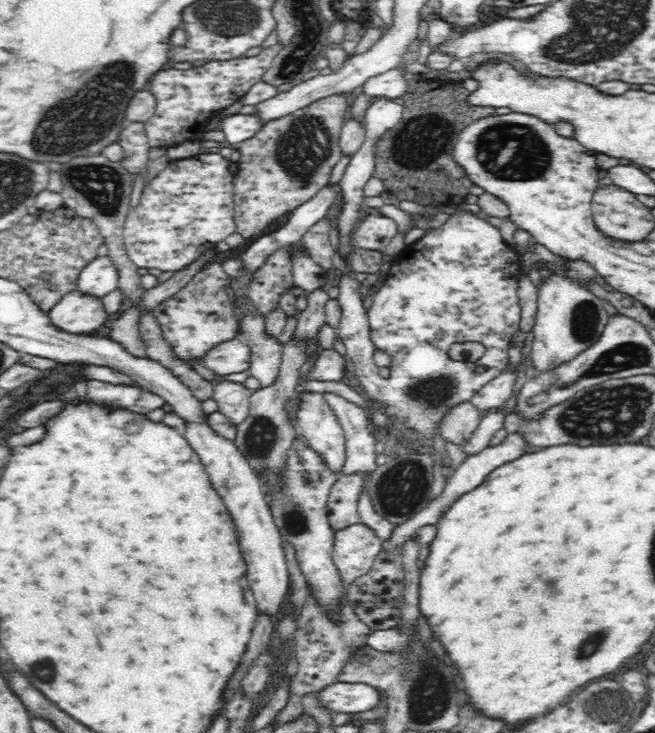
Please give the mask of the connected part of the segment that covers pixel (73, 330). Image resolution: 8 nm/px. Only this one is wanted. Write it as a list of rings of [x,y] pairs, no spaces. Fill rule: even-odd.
[[[77,292],[65,294],[47,310],[46,316],[58,332],[72,336],[103,330],[102,324],[107,317],[99,300],[80,296]]]

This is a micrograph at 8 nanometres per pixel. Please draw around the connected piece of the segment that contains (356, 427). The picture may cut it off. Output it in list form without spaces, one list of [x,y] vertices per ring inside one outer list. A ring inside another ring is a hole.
[[[324,392],[321,395],[326,407],[333,412],[343,428],[346,437],[346,464],[342,472],[374,470],[377,467],[374,460],[381,451],[381,446],[376,444],[376,439],[366,429],[368,412],[334,392]]]

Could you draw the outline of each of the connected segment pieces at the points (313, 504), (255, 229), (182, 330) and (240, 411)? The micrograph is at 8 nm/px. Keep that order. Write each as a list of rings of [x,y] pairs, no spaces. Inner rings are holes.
[[[294,439],[288,452],[288,470],[286,470],[286,488],[272,502],[271,512],[282,540],[294,545],[298,565],[306,580],[316,587],[316,595],[323,603],[338,602],[344,584],[339,580],[331,559],[333,536],[323,515],[326,493],[335,476],[322,466],[317,454],[314,454],[301,440]]]
[[[344,93],[324,95],[286,117],[264,124],[256,134],[252,134],[252,138],[234,146],[240,152],[240,160],[237,162],[238,172],[233,177],[233,232],[243,238],[244,245],[261,236],[261,231],[274,219],[280,218],[285,212],[291,213],[331,183],[334,165],[344,154],[339,144],[339,136],[346,108],[348,98]]]
[[[220,263],[206,265],[174,296],[151,308],[162,327],[164,338],[170,342],[180,357],[186,360],[198,358],[211,346],[234,338],[235,322],[231,320],[231,310],[229,310],[230,293],[226,290],[223,290],[223,293],[212,293],[222,290],[221,286],[227,276]]]
[[[226,380],[214,386],[213,390],[211,398],[228,424],[234,427],[242,424],[249,411],[248,397],[251,391],[240,383]]]

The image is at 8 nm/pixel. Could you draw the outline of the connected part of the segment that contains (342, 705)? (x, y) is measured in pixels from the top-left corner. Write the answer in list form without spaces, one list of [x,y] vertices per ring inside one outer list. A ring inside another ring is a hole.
[[[336,682],[320,692],[324,705],[334,712],[370,712],[382,706],[379,688],[363,682]]]

